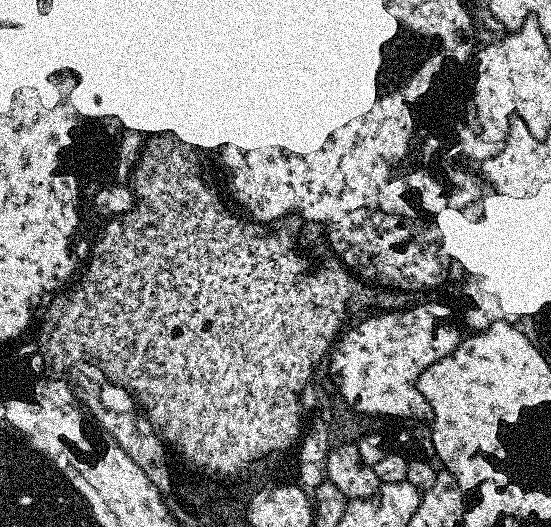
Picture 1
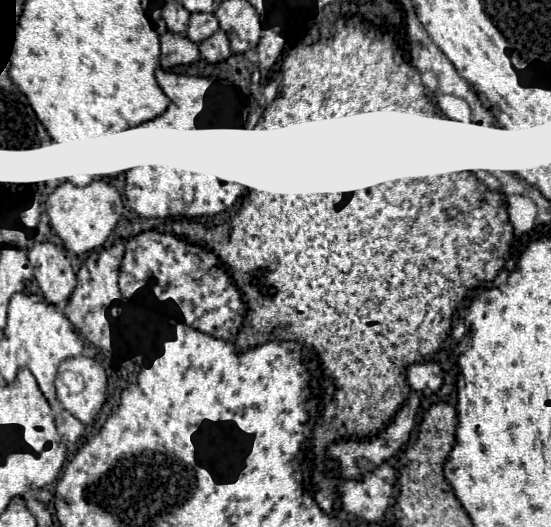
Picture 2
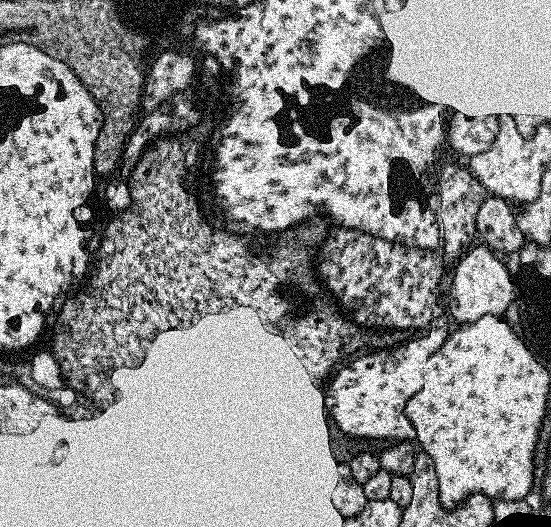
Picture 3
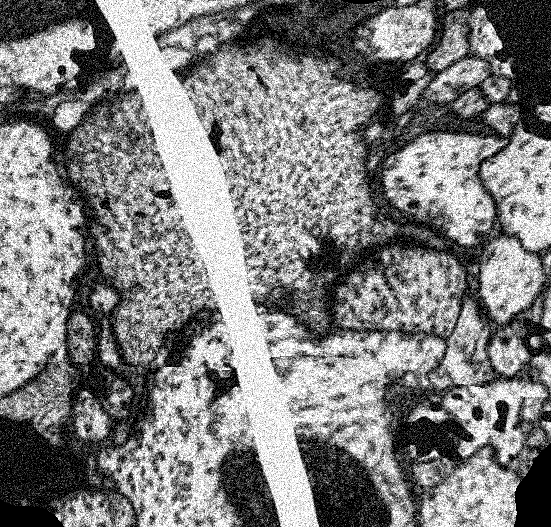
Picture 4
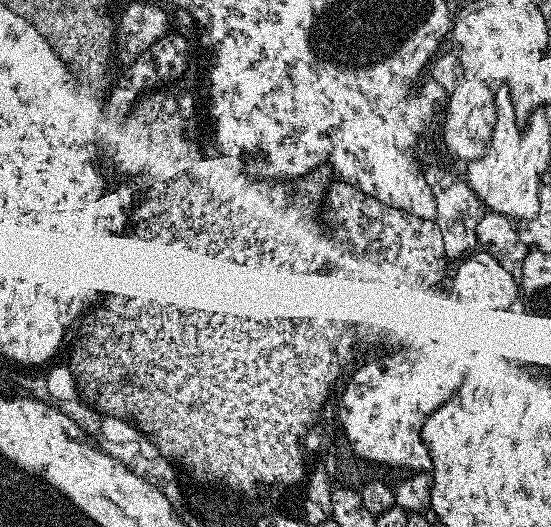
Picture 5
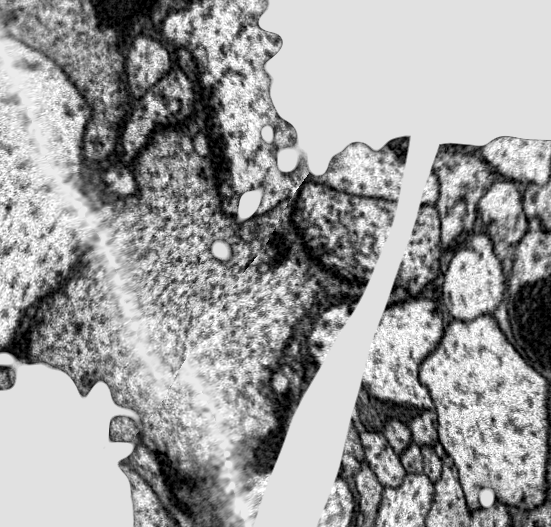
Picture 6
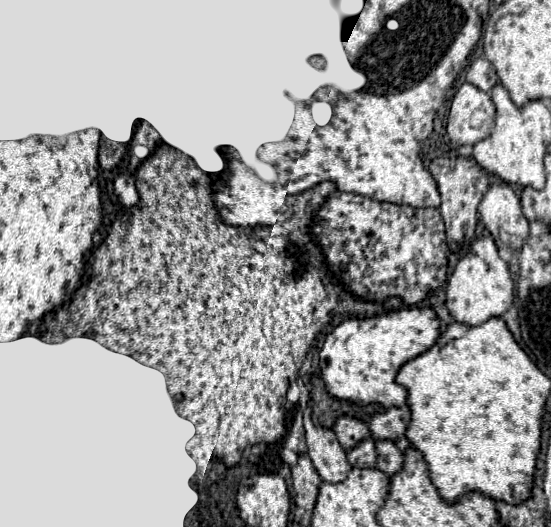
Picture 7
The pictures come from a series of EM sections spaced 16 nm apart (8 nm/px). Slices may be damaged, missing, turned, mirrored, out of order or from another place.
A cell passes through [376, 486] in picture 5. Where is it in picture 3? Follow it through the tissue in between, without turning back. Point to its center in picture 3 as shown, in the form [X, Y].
[365, 466]

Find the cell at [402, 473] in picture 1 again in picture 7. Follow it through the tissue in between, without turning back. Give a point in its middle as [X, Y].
[363, 456]

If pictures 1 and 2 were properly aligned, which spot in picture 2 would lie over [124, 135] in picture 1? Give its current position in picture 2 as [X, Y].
[406, 438]

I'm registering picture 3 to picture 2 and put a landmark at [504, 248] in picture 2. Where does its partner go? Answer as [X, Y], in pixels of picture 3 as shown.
[60, 335]

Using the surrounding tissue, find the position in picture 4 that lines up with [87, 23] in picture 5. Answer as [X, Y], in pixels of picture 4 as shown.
[45, 415]

